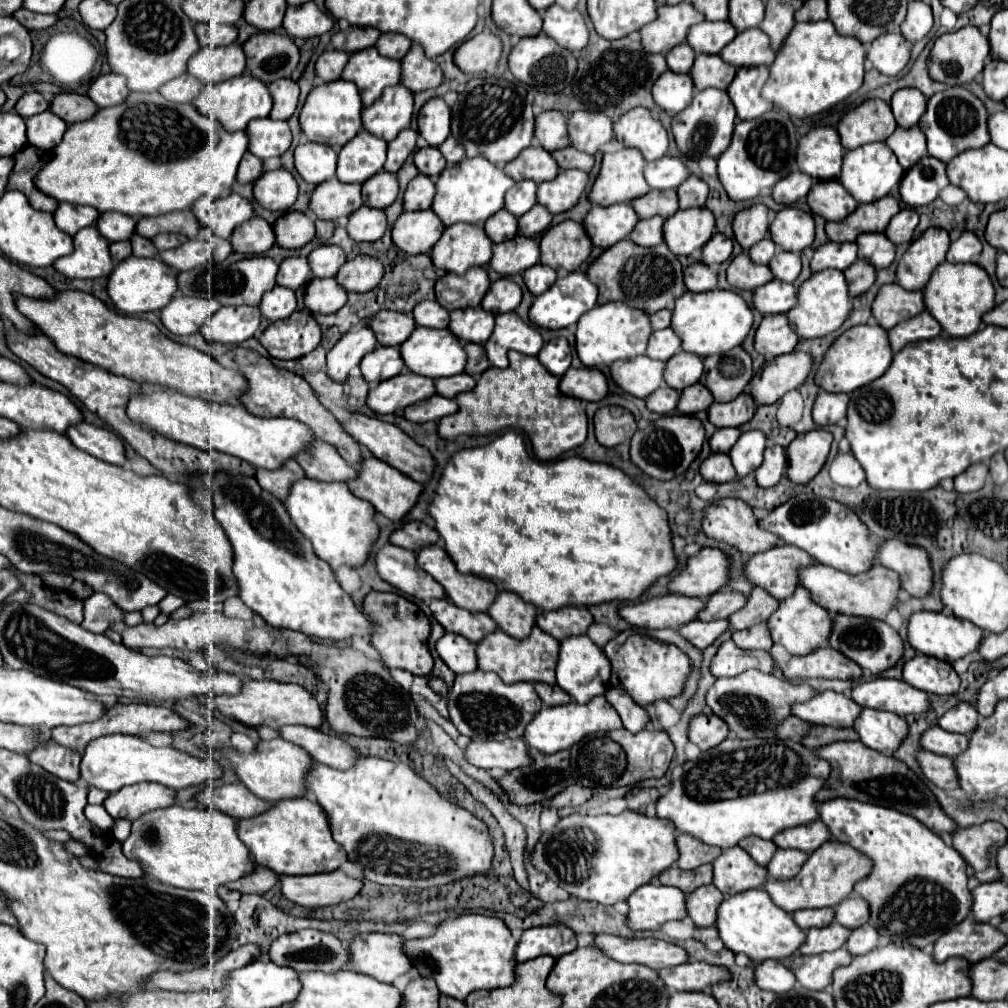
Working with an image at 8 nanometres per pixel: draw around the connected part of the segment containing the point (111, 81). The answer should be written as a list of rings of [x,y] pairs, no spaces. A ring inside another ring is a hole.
[[[103,74],[99,76],[91,88],[89,88],[89,98],[99,106],[99,108],[107,108],[107,106],[117,106],[121,102],[125,102],[125,98],[129,96],[129,88],[125,84],[125,76],[121,74]]]

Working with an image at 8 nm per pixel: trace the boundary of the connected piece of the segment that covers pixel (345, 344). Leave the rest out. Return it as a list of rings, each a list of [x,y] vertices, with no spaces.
[[[369,326],[347,332],[341,340],[327,352],[327,374],[335,382],[345,382],[349,370],[361,362],[361,358],[373,352],[377,346],[377,338]]]

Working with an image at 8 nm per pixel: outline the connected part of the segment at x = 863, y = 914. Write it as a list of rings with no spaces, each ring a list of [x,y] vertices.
[[[851,896],[845,902],[841,902],[835,908],[835,922],[839,922],[845,928],[859,928],[869,920],[869,906],[865,900],[859,900],[859,896]]]

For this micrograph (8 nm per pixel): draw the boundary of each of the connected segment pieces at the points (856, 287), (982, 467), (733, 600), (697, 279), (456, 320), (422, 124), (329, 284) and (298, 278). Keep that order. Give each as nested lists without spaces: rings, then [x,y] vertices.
[[[857,260],[855,264],[851,264],[845,270],[845,278],[847,278],[847,284],[849,284],[849,294],[851,296],[861,296],[877,280],[877,268],[869,266],[865,260]]]
[[[973,464],[971,468],[967,468],[965,472],[961,472],[961,476],[955,478],[955,490],[961,494],[967,492],[977,492],[987,478],[987,464]]]
[[[717,590],[715,594],[711,594],[703,606],[703,610],[697,614],[699,620],[721,620],[721,618],[729,618],[733,612],[737,612],[741,606],[745,604],[745,596],[733,590]]]
[[[701,262],[685,268],[685,286],[689,292],[705,292],[717,288],[717,272]]]
[[[477,306],[477,308],[451,312],[449,330],[459,340],[485,344],[485,340],[489,340],[489,332],[493,332],[493,324],[495,324],[495,316],[485,312],[481,306]]]
[[[431,98],[419,112],[419,134],[431,144],[439,146],[451,134],[451,108],[443,98]]]
[[[313,278],[305,286],[305,306],[317,314],[333,314],[347,304],[347,290],[335,278]]]
[[[293,256],[293,258],[285,258],[279,266],[279,274],[277,274],[277,284],[285,286],[285,288],[301,288],[311,276],[311,268],[309,268],[309,260],[305,256]]]

